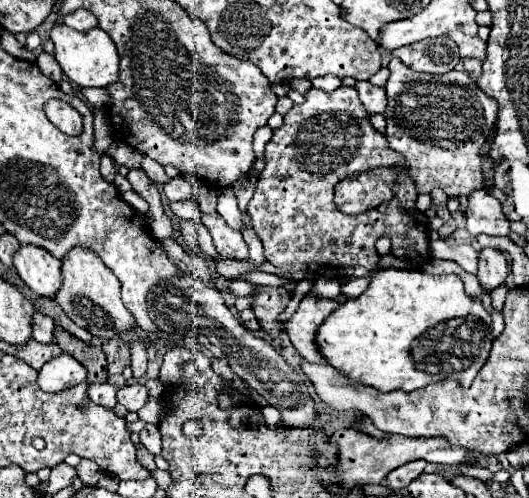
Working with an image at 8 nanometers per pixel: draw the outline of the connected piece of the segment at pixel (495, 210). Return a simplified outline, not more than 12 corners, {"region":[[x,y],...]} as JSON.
{"region":[[487,190],[469,196],[469,234],[509,236],[511,222]]}

